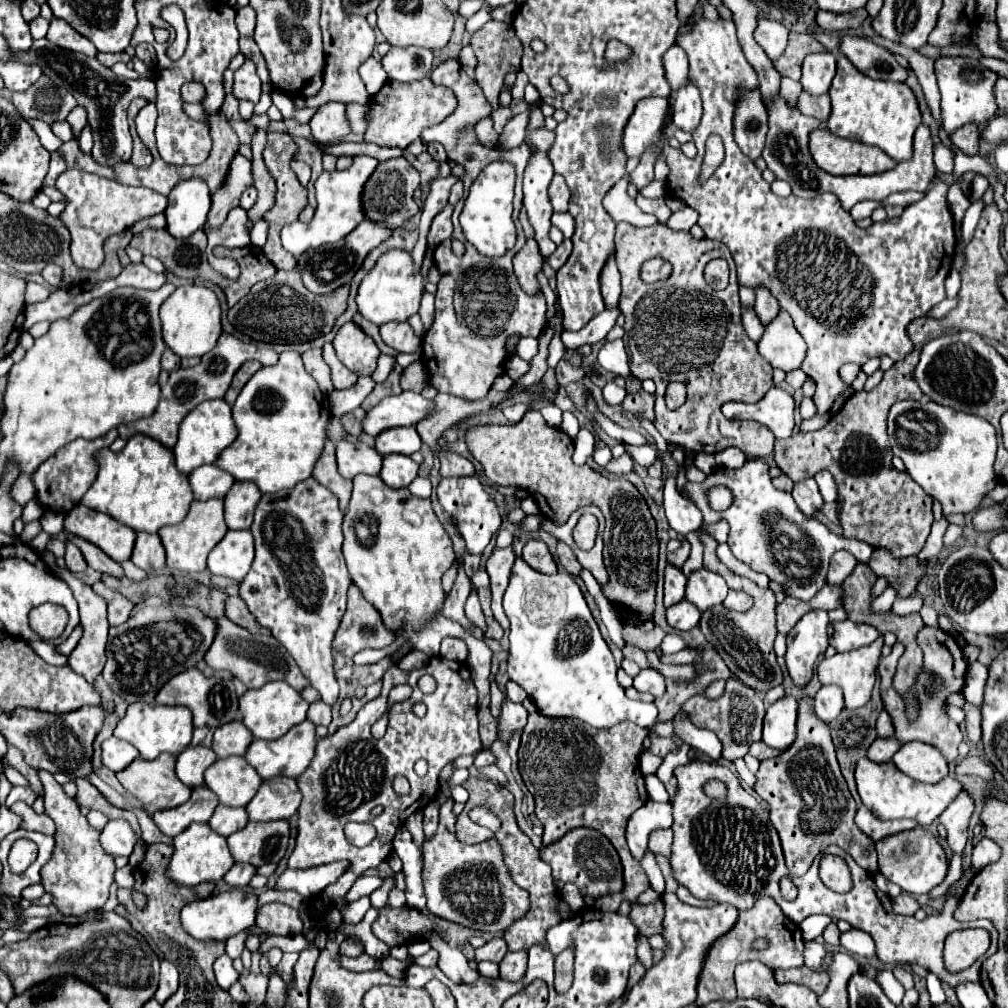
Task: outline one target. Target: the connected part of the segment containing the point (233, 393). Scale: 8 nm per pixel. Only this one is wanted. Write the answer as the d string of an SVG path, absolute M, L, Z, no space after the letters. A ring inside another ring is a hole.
M247 361L247 363L241 365L241 369L237 371L237 375L233 377L233 383L231 383L229 391L225 393L225 401L227 401L229 405L235 403L235 399L237 399L237 395L239 395L241 387L243 387L259 369L261 369L261 363L259 363L259 361Z

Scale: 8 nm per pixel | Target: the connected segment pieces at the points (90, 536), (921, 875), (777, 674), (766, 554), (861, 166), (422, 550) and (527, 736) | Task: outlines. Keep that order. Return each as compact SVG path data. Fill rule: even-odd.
M81 503L67 513L65 533L91 541L117 563L123 563L131 557L135 543L135 531L131 527Z
M923 827L895 833L881 839L877 843L877 853L879 853L879 871L885 875L885 879L893 881L895 885L899 885L903 891L911 895L929 893L933 887L943 883L949 871L949 861L945 857L939 839Z
M701 539L705 545L705 555L703 555L703 565L709 567L711 571L719 571L719 575L727 581L729 589L739 589L749 593L755 599L755 605L745 611L729 611L725 607L711 607L701 615L701 623L703 623L703 635L705 639L717 649L717 653L723 657L723 661L727 663L727 667L751 689L765 693L771 687L777 687L783 683L783 673L777 665L777 657L773 651L773 641L777 635L777 627L775 627L775 593L771 589L763 589L759 587L755 581L735 575L731 569L727 569L717 557L715 557L715 547L717 543L713 539Z
M749 459L741 469L725 469L725 467L719 467L715 473L711 473L707 477L705 483L687 483L685 489L689 495L691 495L691 501L701 509L703 513L703 521L705 523L713 523L713 521L721 521L725 519L729 525L731 525L731 531L729 531L729 549L731 553L747 563L751 569L759 571L759 573L765 573L769 575L769 579L781 583L785 587L785 593L791 595L791 597L797 597L801 601L809 601L823 585L825 585L825 575L827 575L827 567L829 567L829 559L835 551L841 551L841 549L847 549L852 555L861 563L869 563L871 559L871 553L873 549L867 545L867 543L857 543L857 539L843 539L839 535L835 535L833 531L829 531L821 521L817 521L815 517L805 517L799 507L793 503L793 497L791 493L785 491L779 491L773 487L771 483L771 477L769 477L769 465L763 463L763 461L757 461L757 459ZM715 485L725 485L731 493L733 493L733 503L727 511L713 511L709 507L709 501L707 501L707 491ZM777 515L782 516L784 519L791 521L791 523L797 523L799 529L811 539L813 547L817 547L821 559L819 559L819 567L817 571L813 571L813 575L809 577L809 583L797 583L797 579L789 579L785 575L785 571L781 567L777 567L777 561L773 559L773 553L771 553L771 532L773 532L773 525L775 523L775 517Z
M825 127L815 129L809 143L815 163L831 175L877 175L897 165L879 147L845 141Z
M357 475L353 479L349 513L343 521L343 537L343 555L353 583L363 591L363 597L379 609L385 625L397 631L397 639L381 649L377 659L392 655L405 643L411 643L429 657L436 656L441 639L459 637L469 647L467 665L479 691L479 707L489 707L489 669L493 651L483 639L473 637L469 629L439 615L445 599L441 577L455 561L455 551L451 537L431 507L431 499L413 497L409 489L392 489L379 476ZM365 517L371 517L377 523L375 543L371 547L365 547L355 535L355 523L365 521Z
M531 713L529 721L523 729L521 747L519 747L519 773L527 785L527 789L533 793L537 803L537 819L543 823L543 845L549 845L557 841L561 835L575 827L591 827L601 831L617 849L621 863L623 863L623 881L625 887L619 893L603 895L595 901L597 909L603 911L617 911L621 901L629 899L635 901L643 891L649 889L649 879L643 871L643 867L631 857L627 841L625 841L625 829L627 821L641 805L647 803L647 791L645 791L645 779L639 771L639 753L643 747L643 741L649 737L649 729L639 727L631 721L621 721L615 727L609 729L595 729L587 723L581 723L579 719L553 719L543 717L539 713Z

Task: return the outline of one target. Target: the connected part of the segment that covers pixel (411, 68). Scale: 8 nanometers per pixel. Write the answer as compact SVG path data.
M391 47L391 51L381 59L381 65L391 81L405 83L427 77L431 71L431 61L433 61L431 51L423 51L419 47L409 49Z

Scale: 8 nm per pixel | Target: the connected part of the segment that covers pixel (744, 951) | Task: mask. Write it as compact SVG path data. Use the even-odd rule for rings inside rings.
M761 897L749 911L741 913L741 919L737 921L737 927L725 935L725 939L719 939L713 945L713 951L709 951L709 959L705 963L705 971L701 973L699 983L699 997L697 1007L707 1005L711 1001L733 1001L735 999L735 981L733 971L739 963L745 961L761 961L771 969L791 969L791 967L803 967L803 937L801 927L787 919L781 911L781 907L775 903L773 897ZM765 937L769 939L769 947L765 951L753 951L751 945L755 939Z

